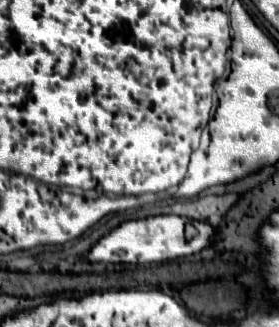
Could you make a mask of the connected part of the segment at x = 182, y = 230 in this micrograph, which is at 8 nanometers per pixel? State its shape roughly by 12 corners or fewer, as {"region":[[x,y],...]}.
{"region":[[129,220],[103,236],[89,262],[149,264],[211,244],[209,222]]}

